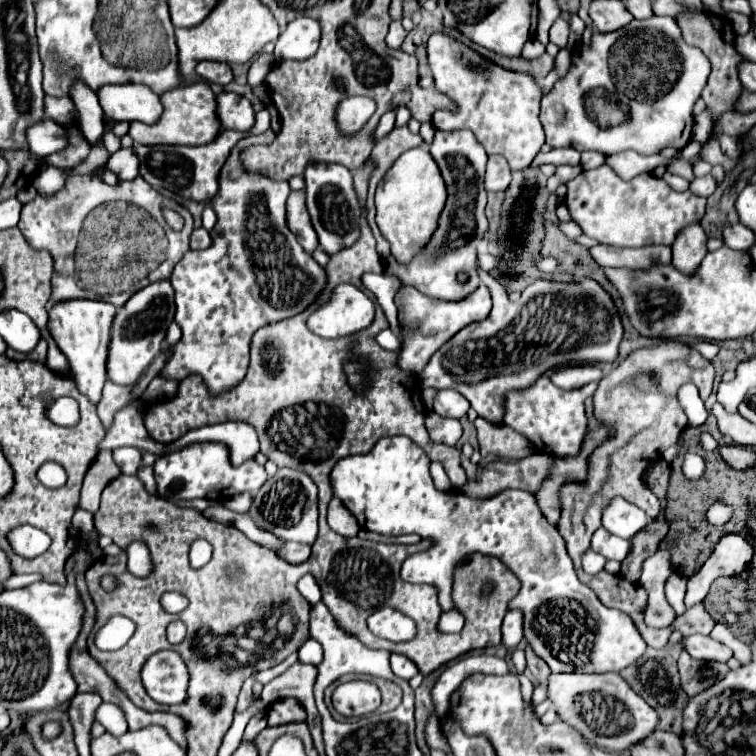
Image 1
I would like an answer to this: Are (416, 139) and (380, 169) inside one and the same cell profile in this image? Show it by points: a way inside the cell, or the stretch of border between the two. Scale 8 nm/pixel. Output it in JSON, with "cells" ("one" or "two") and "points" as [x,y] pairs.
{"cells":"one","points":[[397,148]]}

